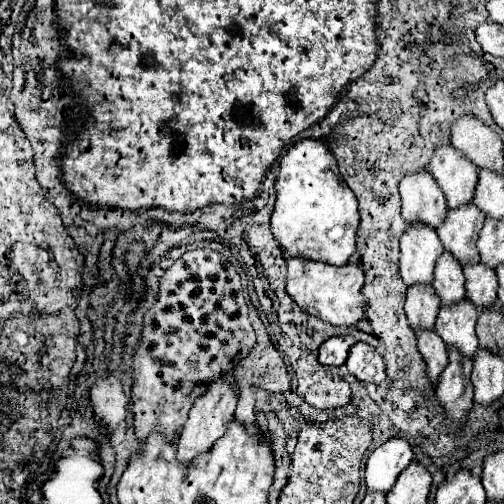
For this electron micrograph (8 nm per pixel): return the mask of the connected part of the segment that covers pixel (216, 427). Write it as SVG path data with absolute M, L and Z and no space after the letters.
M232 372L222 374L214 384L208 386L208 390L200 398L196 398L196 404L190 408L190 416L180 432L180 438L178 438L178 458L182 462L192 462L192 458L196 454L206 452L224 434L224 428L234 418L236 402L238 402L236 376Z

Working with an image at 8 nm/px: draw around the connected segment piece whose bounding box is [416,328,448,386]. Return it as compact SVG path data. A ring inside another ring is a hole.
M420 328L416 330L416 338L418 338L418 350L422 352L426 366L428 366L428 380L436 386L440 372L444 370L444 364L448 364L448 352L446 352L446 344L444 340L436 334L436 330L432 328Z

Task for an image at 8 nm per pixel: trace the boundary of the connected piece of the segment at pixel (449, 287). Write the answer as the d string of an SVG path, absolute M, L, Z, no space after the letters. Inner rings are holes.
M444 250L440 260L436 260L432 286L434 286L436 294L440 296L442 304L452 304L466 296L462 266L448 250Z

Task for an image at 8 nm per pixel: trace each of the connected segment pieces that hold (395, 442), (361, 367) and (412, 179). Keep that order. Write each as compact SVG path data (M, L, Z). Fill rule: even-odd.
M390 438L380 448L376 448L366 462L364 478L368 490L388 492L400 472L412 462L412 446L404 438Z
M356 342L350 348L350 356L346 360L346 368L348 368L348 372L352 376L356 376L362 382L380 384L386 378L382 356L376 352L374 346L370 346L366 342Z
M428 170L410 172L400 180L402 216L410 222L426 222L436 228L446 216L446 196Z

